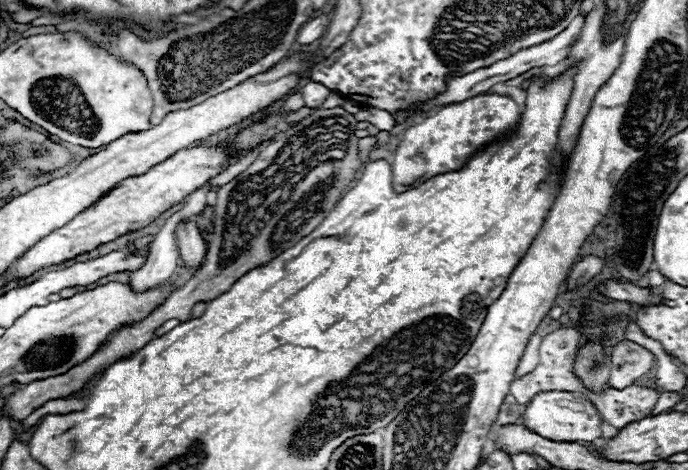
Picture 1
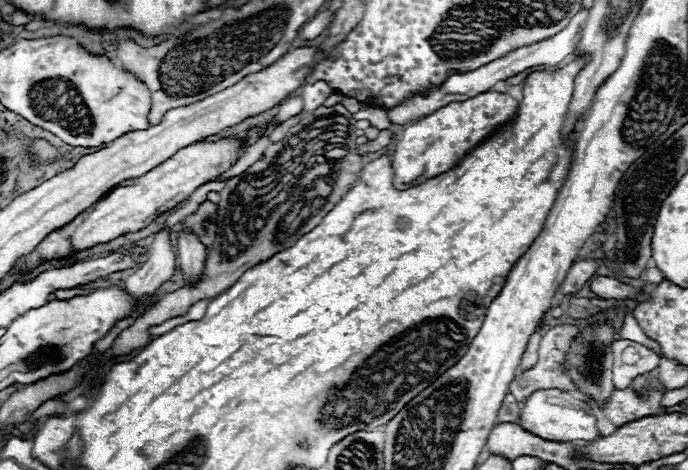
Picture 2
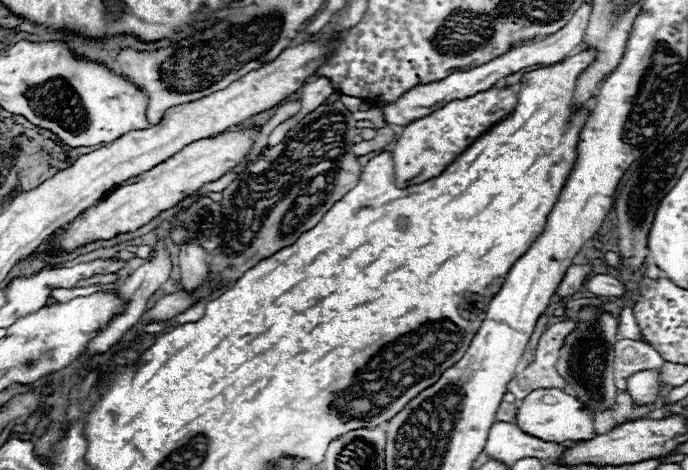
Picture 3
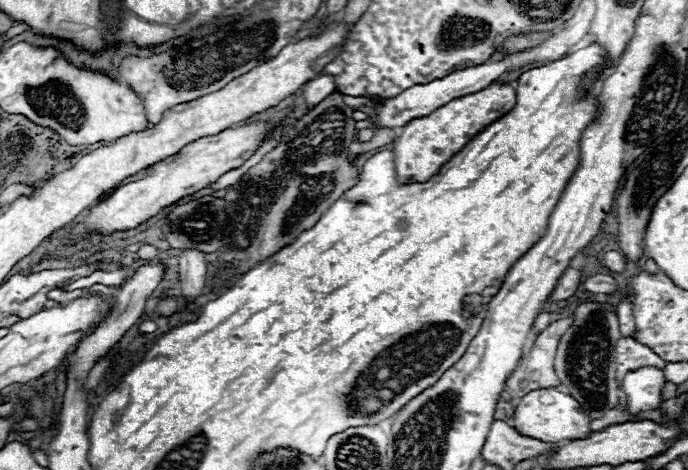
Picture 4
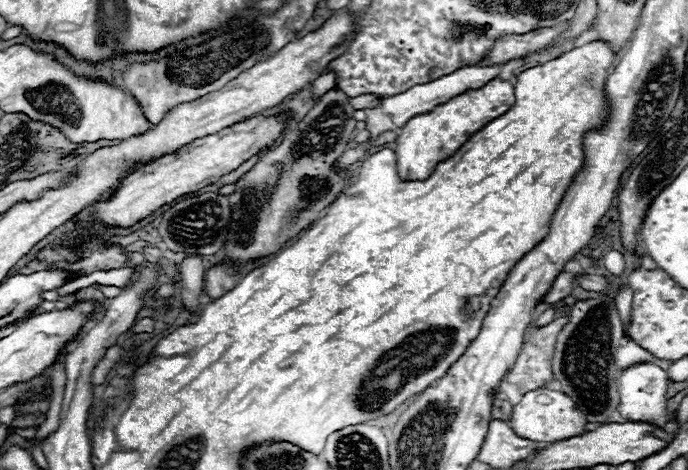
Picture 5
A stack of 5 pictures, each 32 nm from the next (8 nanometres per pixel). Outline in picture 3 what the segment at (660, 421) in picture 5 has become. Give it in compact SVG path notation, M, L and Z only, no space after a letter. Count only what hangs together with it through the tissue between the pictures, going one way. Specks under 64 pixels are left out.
M644 370L628 378L626 390L634 396L636 404L650 404L654 402L658 390L660 390L660 378L656 370Z

